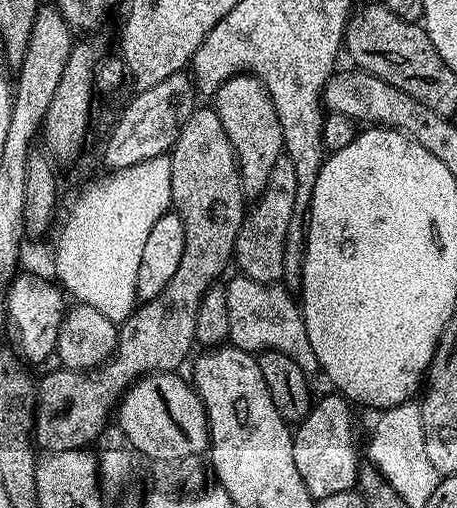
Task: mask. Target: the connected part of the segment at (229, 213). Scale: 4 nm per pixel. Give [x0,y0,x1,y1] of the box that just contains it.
[33,108,245,452]

